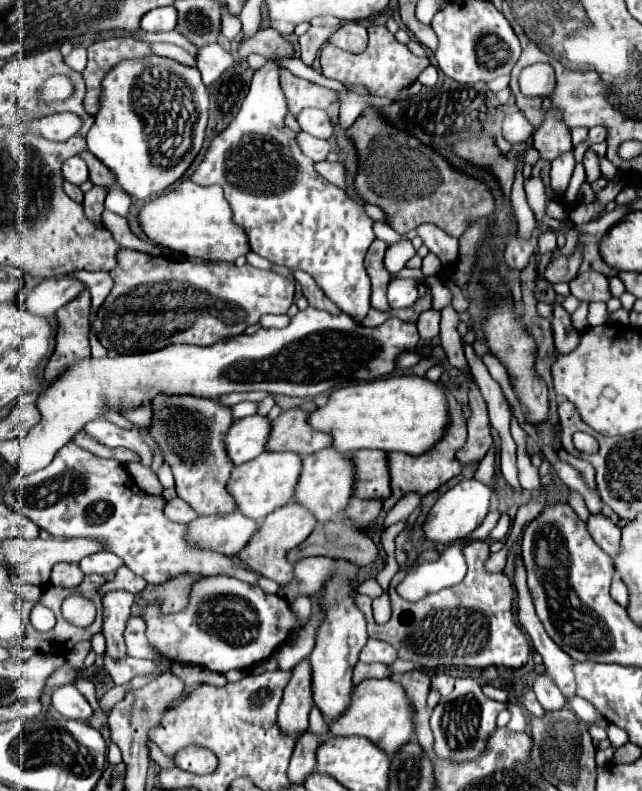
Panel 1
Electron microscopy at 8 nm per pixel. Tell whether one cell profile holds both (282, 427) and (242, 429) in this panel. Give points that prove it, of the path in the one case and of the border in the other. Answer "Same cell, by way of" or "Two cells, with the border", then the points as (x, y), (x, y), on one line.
Two cells, with the border (266, 451), (267, 444), (269, 443), (270, 431), (272, 430), (272, 421)

